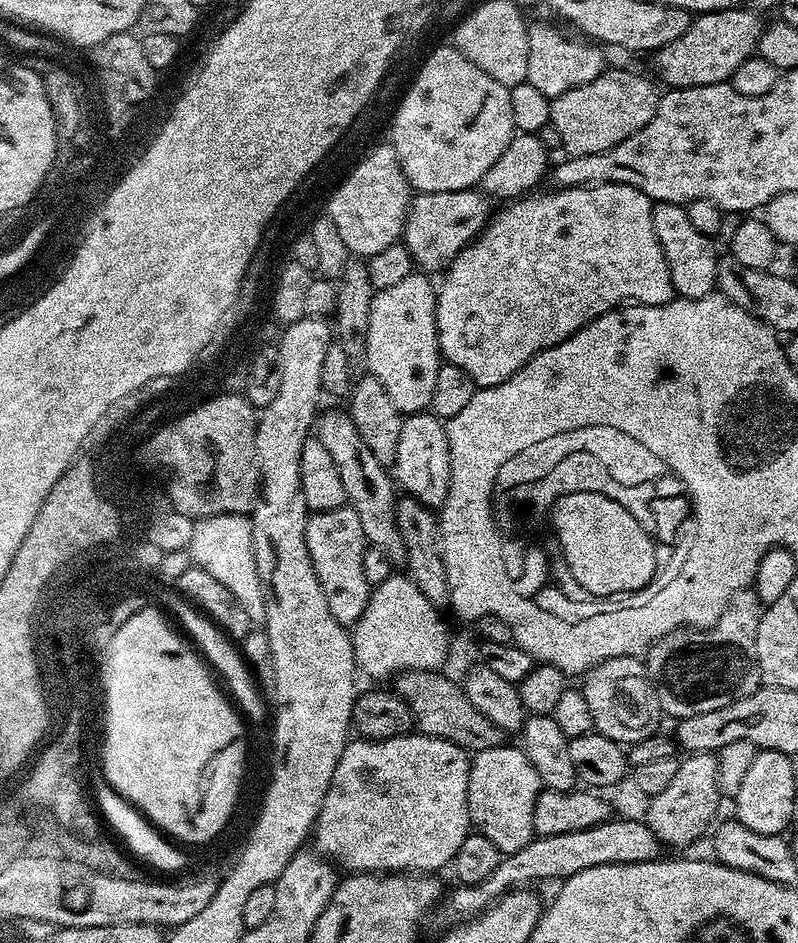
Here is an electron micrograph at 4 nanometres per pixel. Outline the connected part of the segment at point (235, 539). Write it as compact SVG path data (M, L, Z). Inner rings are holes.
M222 514L195 521L186 551L195 567L204 568L206 574L214 574L214 578L218 578L218 582L222 582L222 586L226 586L226 590L230 590L230 594L238 598L242 610L246 610L249 621L263 621L266 614L264 582L256 568L252 521L247 515Z

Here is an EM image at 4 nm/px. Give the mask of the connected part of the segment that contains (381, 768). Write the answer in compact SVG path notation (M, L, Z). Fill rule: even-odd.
M409 734L395 736L389 740L365 740L363 738L349 739L344 745L338 766L334 770L334 778L330 778L328 792L320 804L320 812L316 815L314 840L316 836L315 851L319 855L335 862L341 869L352 874L370 872L373 874L432 874L435 868L447 869L456 856L458 846L470 835L470 821L468 819L468 765L469 753L456 743L442 740L434 736L423 734Z

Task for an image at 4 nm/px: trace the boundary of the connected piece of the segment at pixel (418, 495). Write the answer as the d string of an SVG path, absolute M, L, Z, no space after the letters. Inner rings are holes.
M428 410L405 415L401 419L398 434L398 450L394 465L395 483L418 502L433 510L439 510L443 508L448 497L451 473L447 427Z

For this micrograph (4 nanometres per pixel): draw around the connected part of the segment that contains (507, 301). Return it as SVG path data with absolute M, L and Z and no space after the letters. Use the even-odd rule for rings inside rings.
M589 184L578 188L556 188L551 191L537 191L535 194L505 203L501 207L504 209L501 212L499 209L484 225L480 235L452 259L451 264L443 273L444 281L438 284L436 333L440 343L440 355L447 363L466 370L466 374L470 374L470 378L476 383L477 388L489 388L506 382L533 354L570 338L577 330L585 328L590 321L597 320L598 317L612 311L613 308L619 308L629 302L665 304L666 301L673 299L670 270L666 266L662 246L654 234L653 201L649 200L646 194L642 194L642 190L634 190L634 186L625 184Z

